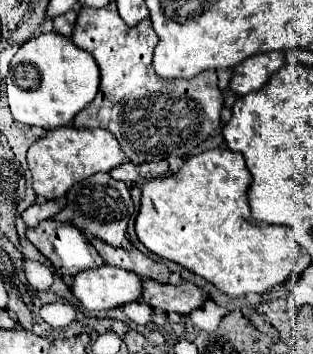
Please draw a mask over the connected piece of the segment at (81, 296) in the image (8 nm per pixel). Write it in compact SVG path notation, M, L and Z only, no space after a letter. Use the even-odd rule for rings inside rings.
M105 264L75 274L71 292L85 310L99 312L141 300L141 286L143 280L137 274Z

